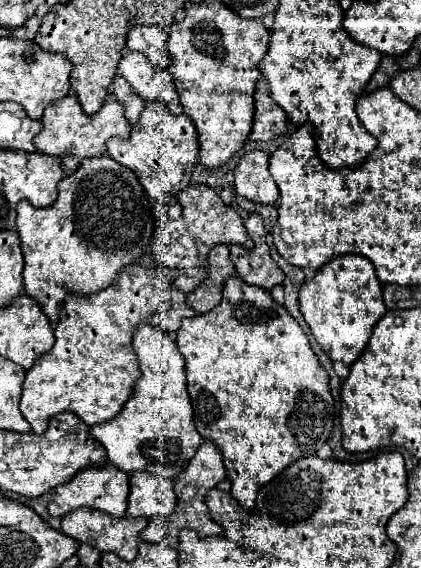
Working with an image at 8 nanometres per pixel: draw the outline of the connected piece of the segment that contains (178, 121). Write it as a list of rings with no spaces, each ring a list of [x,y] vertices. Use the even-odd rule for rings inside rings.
[[[147,102],[137,124],[131,130],[129,140],[111,138],[107,142],[107,152],[119,164],[137,172],[141,186],[155,202],[164,205],[173,200],[179,190],[187,188],[191,182],[191,172],[199,162],[199,140],[197,128],[185,114],[173,116],[167,112],[165,102]]]

